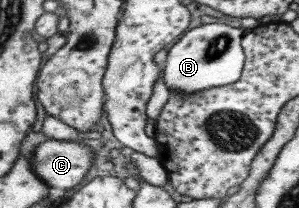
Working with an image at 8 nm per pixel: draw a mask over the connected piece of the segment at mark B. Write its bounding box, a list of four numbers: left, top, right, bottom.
[162,23,245,92]

